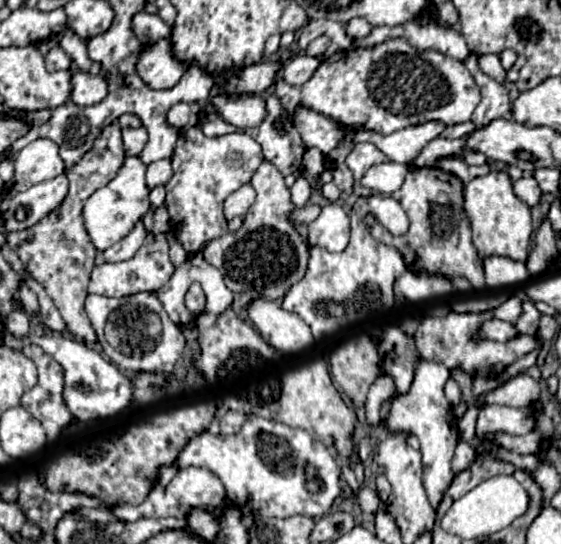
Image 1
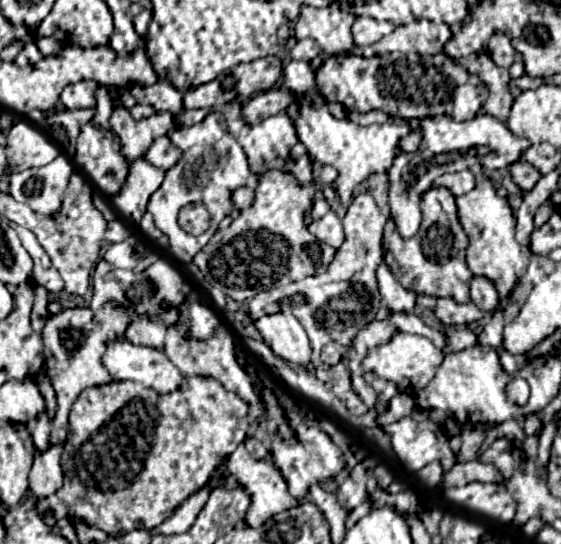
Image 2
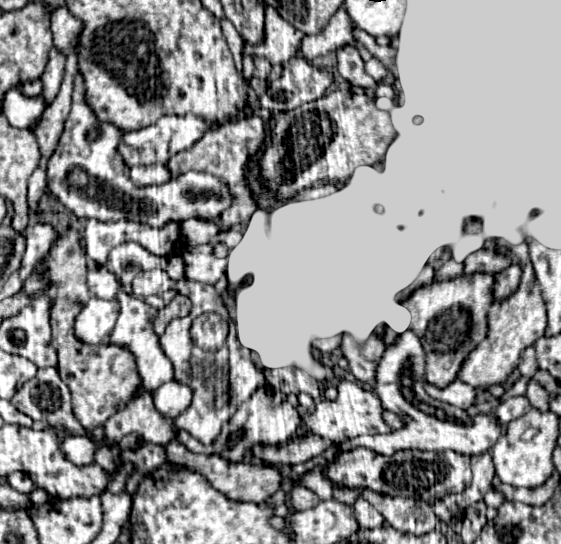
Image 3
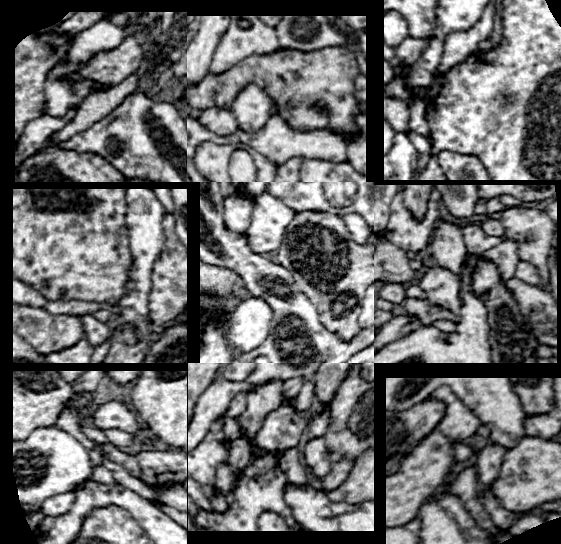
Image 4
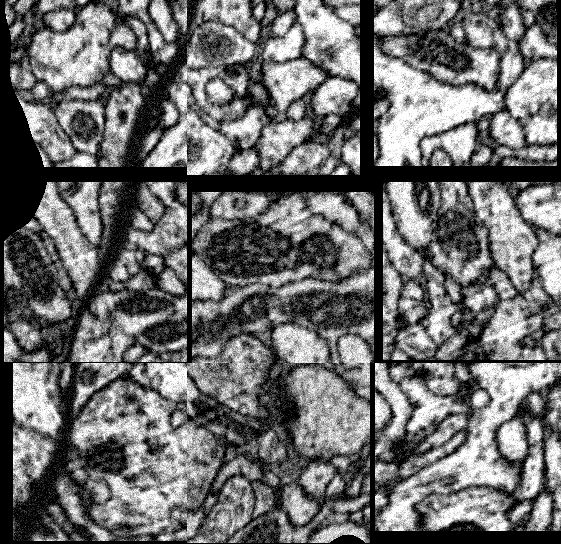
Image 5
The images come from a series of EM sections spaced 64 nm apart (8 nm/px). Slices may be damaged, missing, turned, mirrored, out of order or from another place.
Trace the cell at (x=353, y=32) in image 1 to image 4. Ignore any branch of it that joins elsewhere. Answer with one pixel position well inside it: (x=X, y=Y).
(x=527, y=272)

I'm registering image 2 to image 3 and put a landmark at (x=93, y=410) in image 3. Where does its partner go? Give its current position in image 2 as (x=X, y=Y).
(x=97, y=137)

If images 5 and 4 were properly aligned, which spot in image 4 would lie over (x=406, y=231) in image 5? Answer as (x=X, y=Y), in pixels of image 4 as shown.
(x=358, y=363)

